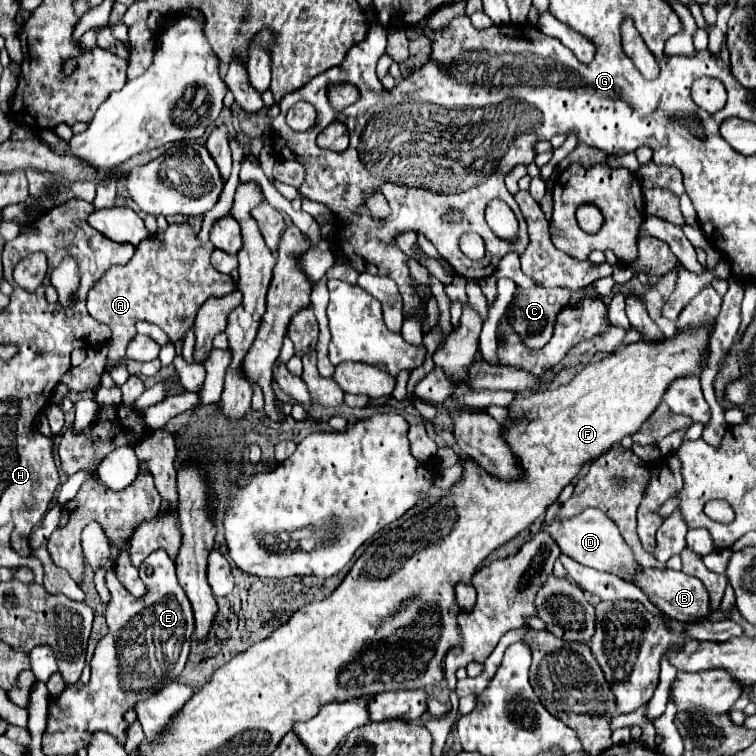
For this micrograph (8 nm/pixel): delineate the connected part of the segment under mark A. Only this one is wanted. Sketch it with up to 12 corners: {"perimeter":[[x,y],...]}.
{"perimeter":[[171,224],[109,268],[87,310],[123,358],[135,322],[181,342],[205,300],[237,290],[211,242]]}

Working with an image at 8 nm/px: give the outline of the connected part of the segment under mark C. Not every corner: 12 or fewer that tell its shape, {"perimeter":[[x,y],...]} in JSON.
{"perimeter":[[517,288],[511,326],[543,348],[567,288]]}

